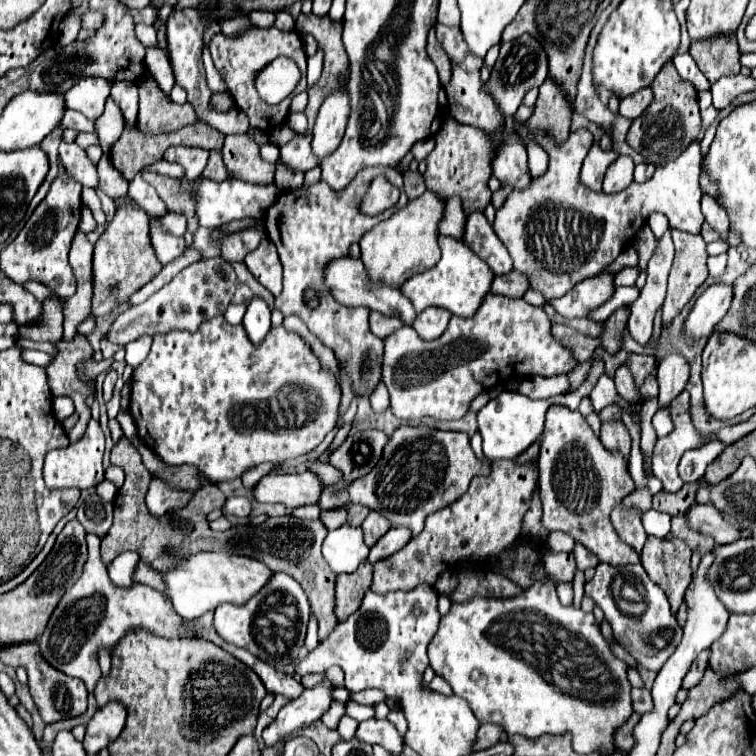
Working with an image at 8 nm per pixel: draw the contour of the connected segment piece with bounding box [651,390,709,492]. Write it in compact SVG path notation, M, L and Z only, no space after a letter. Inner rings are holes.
M683 390L669 406L669 414L673 420L673 432L657 438L651 454L651 464L653 464L653 474L663 482L663 490L667 492L677 492L683 486L683 480L677 474L677 464L681 456L689 448L697 448L709 438L703 438L691 424L689 418L689 392Z

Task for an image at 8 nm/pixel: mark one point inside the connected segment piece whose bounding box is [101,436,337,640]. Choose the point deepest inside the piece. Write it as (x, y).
(289, 544)

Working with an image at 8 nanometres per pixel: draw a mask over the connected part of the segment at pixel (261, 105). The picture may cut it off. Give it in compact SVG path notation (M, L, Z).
M251 26L251 28L247 28L247 30L241 30L241 32L235 34L235 36L225 36L223 32L219 32L219 34L215 34L215 36L211 38L209 50L211 50L211 56L213 56L215 68L219 70L219 74L221 74L221 78L223 78L225 86L229 88L229 92L231 92L231 96L233 96L237 108L247 114L251 126L263 128L265 132L271 132L273 128L277 128L279 124L285 122L287 112L289 112L291 96L285 98L281 104L275 104L275 106L265 104L265 102L259 98L257 90L255 90L255 84L253 84L255 74L257 74L265 64L269 64L269 60L277 58L279 54L293 54L293 60L297 62L297 66L301 68L301 74L303 74L303 76L301 76L301 82L297 84L297 88L295 88L295 92L293 92L293 96L299 94L299 92L303 92L303 90L307 88L307 56L305 52L303 52L302 37L299 36L295 30L283 32L283 30L277 30L275 26L271 26L271 28Z

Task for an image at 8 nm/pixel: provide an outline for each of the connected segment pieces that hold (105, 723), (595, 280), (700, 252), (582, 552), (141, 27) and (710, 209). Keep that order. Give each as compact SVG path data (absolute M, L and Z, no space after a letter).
M109 702L99 708L87 724L87 734L83 738L83 748L87 754L97 754L107 748L123 730L127 712L119 702Z
M601 270L597 276L575 284L565 296L553 300L553 308L565 318L589 318L589 314L603 306L615 292L615 274Z
M671 228L675 260L669 274L667 298L663 302L663 320L669 322L691 300L695 290L707 280L707 252L701 234Z
M575 542L573 554L575 554L575 560L577 560L577 568L579 570L585 570L585 568L591 568L591 566L597 566L599 564L597 556L593 556L593 552L589 552L581 542Z
M135 24L135 34L139 38L139 42L143 46L153 46L157 44L157 34L155 34L155 28L153 26L145 26L145 24Z
M703 194L701 210L703 210L705 220L719 232L721 240L727 242L727 238L729 238L729 218L725 216L725 212L719 208L719 204L709 194Z

